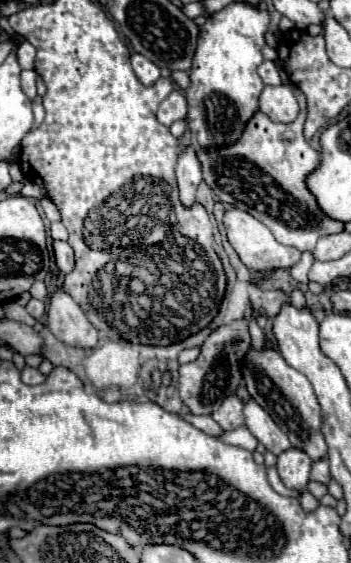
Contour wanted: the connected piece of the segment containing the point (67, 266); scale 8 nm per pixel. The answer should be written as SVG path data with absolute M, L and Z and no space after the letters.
M53 241L53 253L55 253L55 263L61 273L69 273L75 265L73 259L73 249L65 241Z

